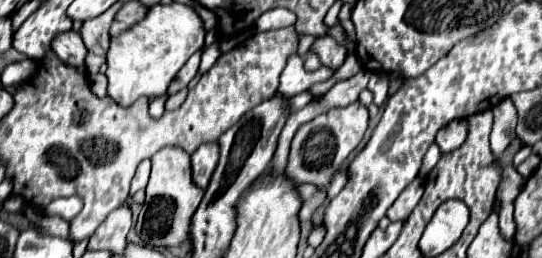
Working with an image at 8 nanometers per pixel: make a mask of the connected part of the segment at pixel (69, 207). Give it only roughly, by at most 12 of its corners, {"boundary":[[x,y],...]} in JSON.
{"boundary":[[62,197],[46,207],[56,213],[72,221],[82,209],[80,197]]}

